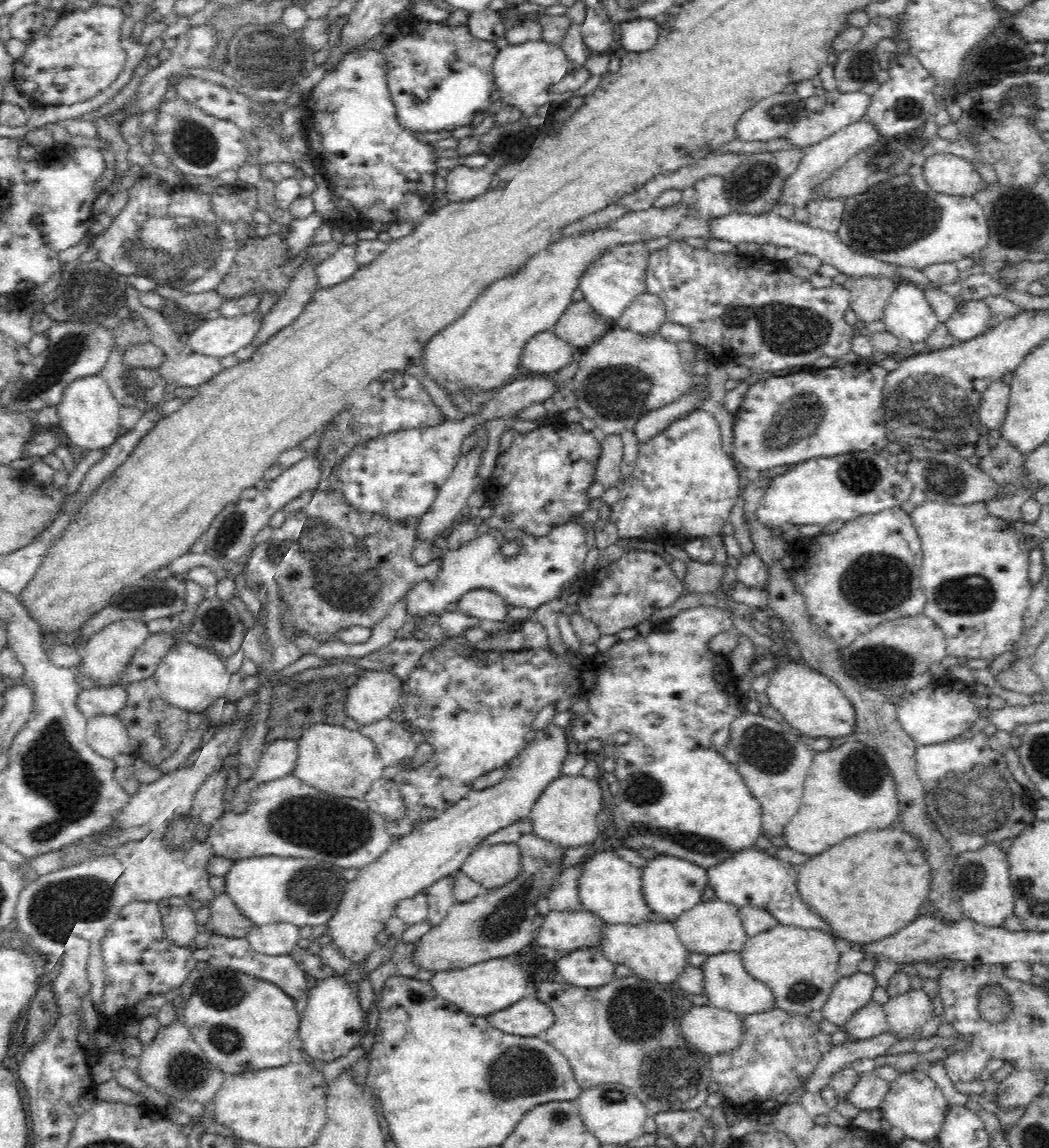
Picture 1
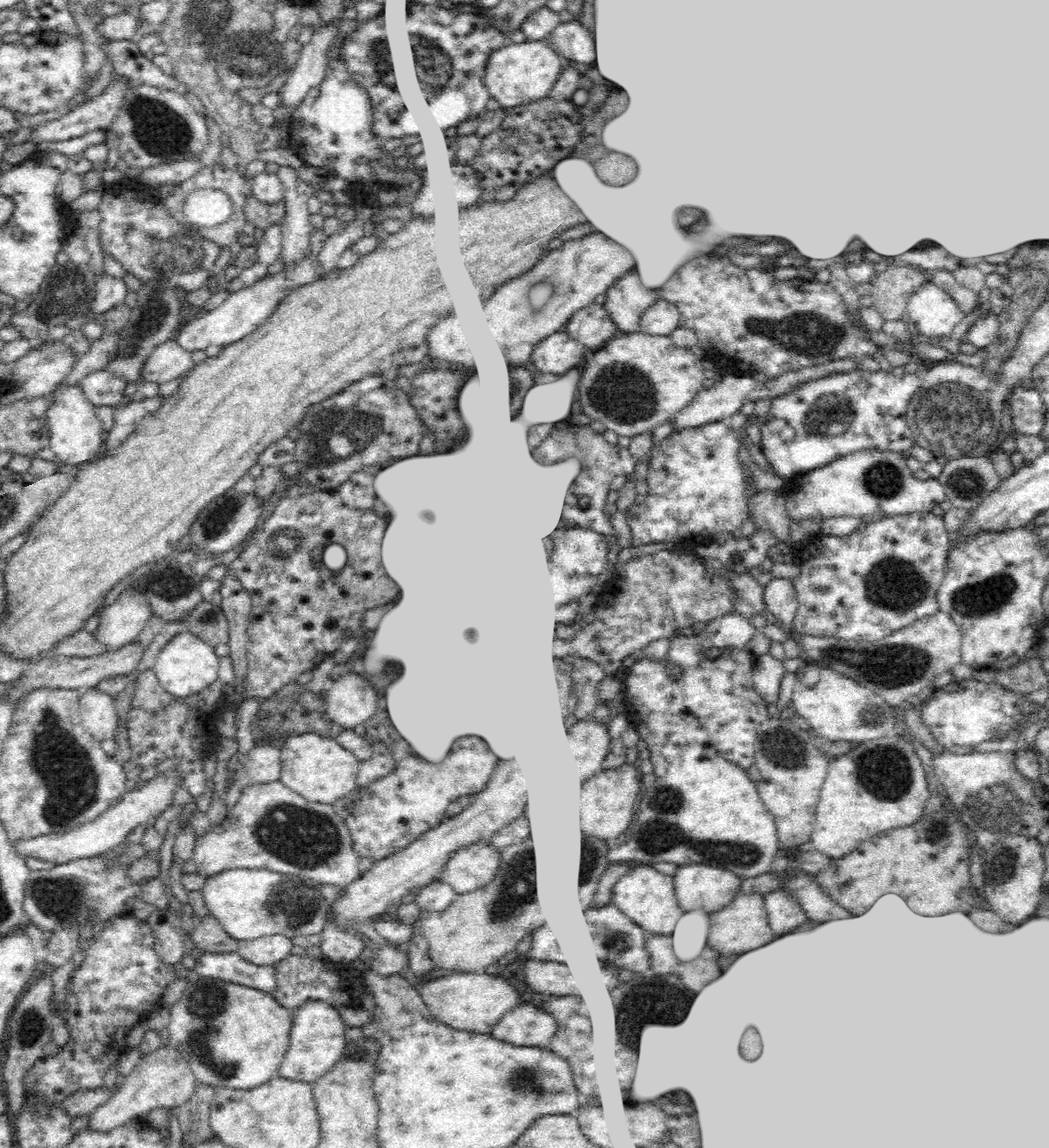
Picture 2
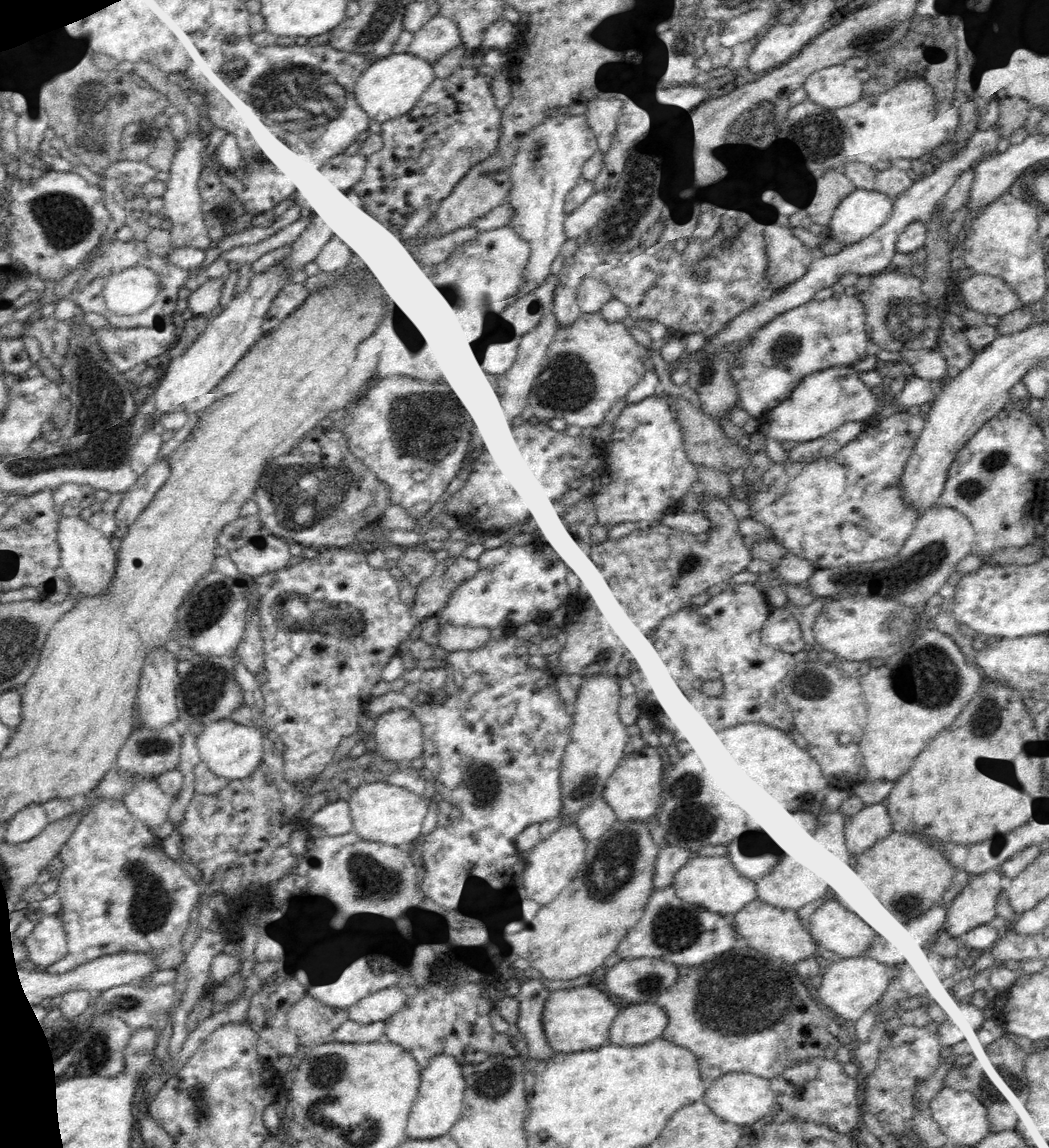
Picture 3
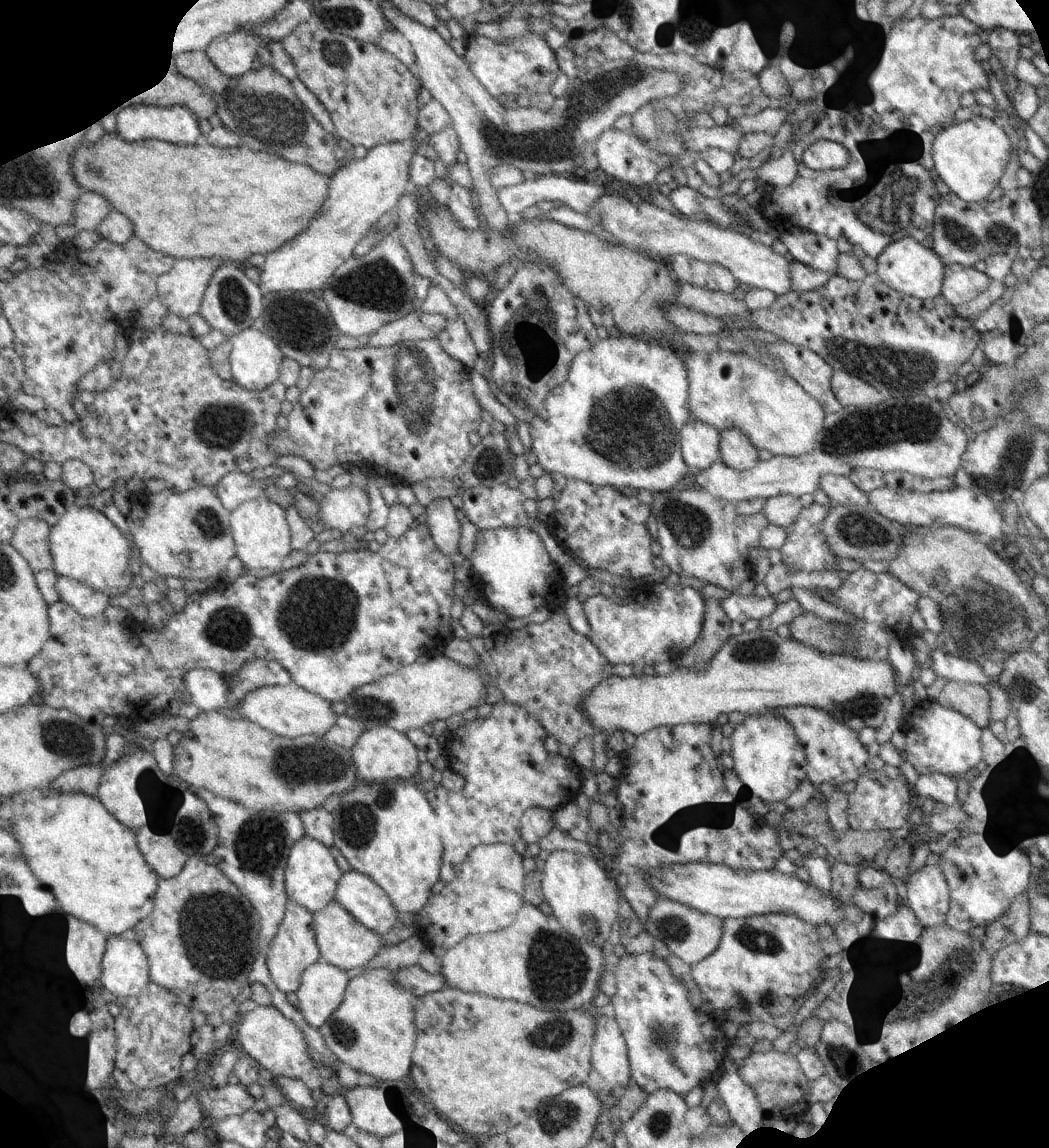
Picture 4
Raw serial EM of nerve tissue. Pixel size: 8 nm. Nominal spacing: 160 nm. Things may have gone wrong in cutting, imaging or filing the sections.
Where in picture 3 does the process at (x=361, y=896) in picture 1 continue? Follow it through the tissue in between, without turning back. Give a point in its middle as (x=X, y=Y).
(x=598, y=737)

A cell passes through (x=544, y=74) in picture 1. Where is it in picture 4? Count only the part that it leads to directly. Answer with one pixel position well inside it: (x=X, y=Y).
(x=906, y=266)

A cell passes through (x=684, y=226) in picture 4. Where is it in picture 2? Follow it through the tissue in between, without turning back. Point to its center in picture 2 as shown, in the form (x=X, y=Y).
(x=244, y=311)

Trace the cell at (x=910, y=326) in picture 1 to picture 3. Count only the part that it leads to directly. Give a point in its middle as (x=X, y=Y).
(x=861, y=214)

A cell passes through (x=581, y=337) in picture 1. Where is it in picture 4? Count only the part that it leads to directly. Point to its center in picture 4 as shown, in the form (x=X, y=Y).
(x=736, y=451)

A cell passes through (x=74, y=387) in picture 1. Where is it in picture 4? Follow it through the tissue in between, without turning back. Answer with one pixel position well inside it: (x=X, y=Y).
(x=361, y=192)

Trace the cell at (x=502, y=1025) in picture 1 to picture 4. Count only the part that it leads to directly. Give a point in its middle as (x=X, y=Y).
(x=166, y=858)

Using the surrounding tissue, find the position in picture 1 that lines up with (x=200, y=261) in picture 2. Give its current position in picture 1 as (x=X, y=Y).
(x=219, y=264)

